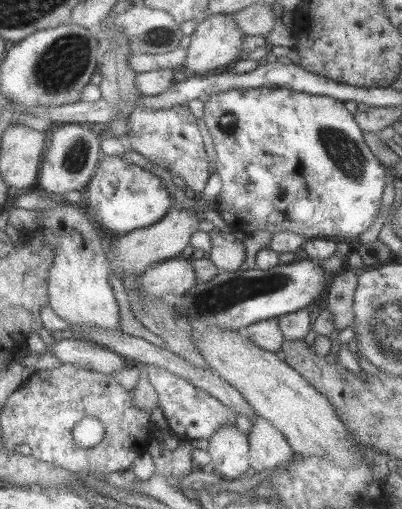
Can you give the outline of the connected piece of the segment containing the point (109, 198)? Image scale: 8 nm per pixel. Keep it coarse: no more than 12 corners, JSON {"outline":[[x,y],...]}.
{"outline":[[103,154],[81,195],[117,236],[164,218],[162,180]]}

